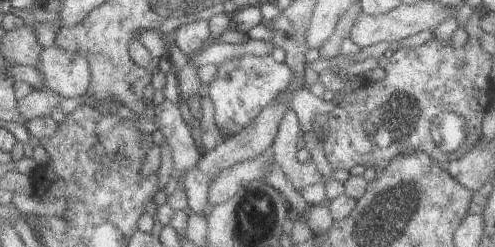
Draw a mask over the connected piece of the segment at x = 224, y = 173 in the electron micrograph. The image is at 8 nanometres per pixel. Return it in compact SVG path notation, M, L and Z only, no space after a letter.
M268 147L254 158L246 159L221 170L209 182L207 188L208 204L212 206L220 204L236 194L250 181L260 181L272 160L272 149Z

